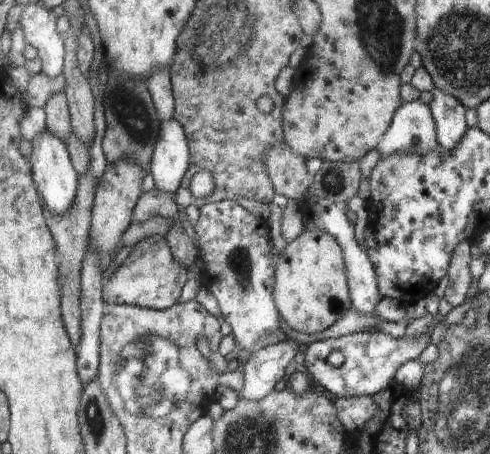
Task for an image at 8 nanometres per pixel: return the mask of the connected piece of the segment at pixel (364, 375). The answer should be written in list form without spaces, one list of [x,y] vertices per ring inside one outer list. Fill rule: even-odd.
[[[365,331],[308,344],[304,365],[307,368],[309,379],[318,388],[333,397],[373,396],[390,384],[395,371],[401,364],[418,358],[423,349],[429,344],[430,337],[425,333],[416,337],[407,334],[398,339],[381,331]],[[333,350],[339,350],[344,356],[345,360],[341,366],[335,367],[327,361],[327,356]]]

